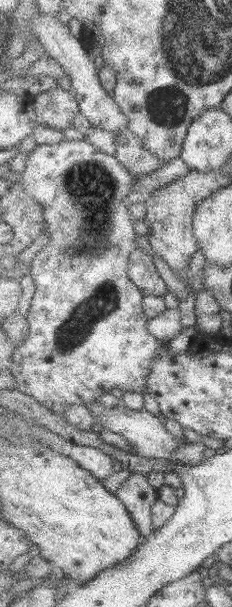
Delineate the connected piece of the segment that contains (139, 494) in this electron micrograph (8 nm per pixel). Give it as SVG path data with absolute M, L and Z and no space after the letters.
M131 474L115 493L128 508L139 534L144 540L151 538L154 526L152 508L158 501L158 490L153 488L144 474Z

